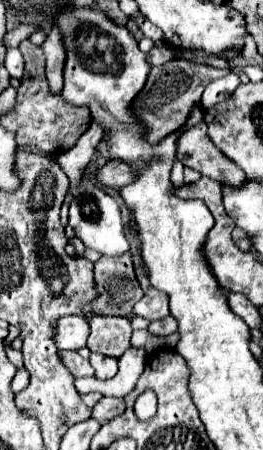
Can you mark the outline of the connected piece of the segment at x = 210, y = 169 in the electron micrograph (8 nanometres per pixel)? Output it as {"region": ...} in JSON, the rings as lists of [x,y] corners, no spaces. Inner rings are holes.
{"region":[[[205,122],[187,128],[177,142],[177,160],[183,166],[197,170],[201,176],[213,178],[221,184],[241,186],[245,182],[245,172],[237,168],[207,136]]]}

